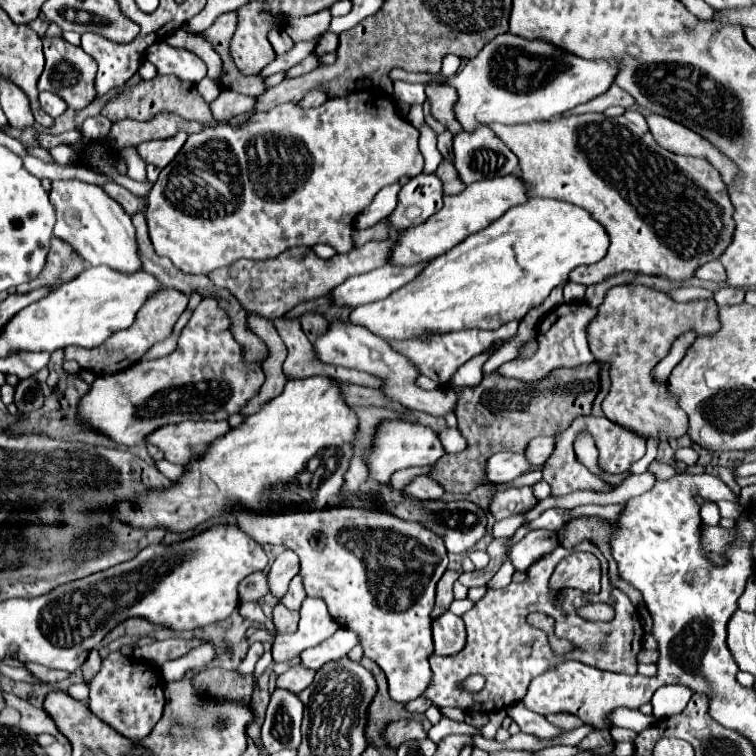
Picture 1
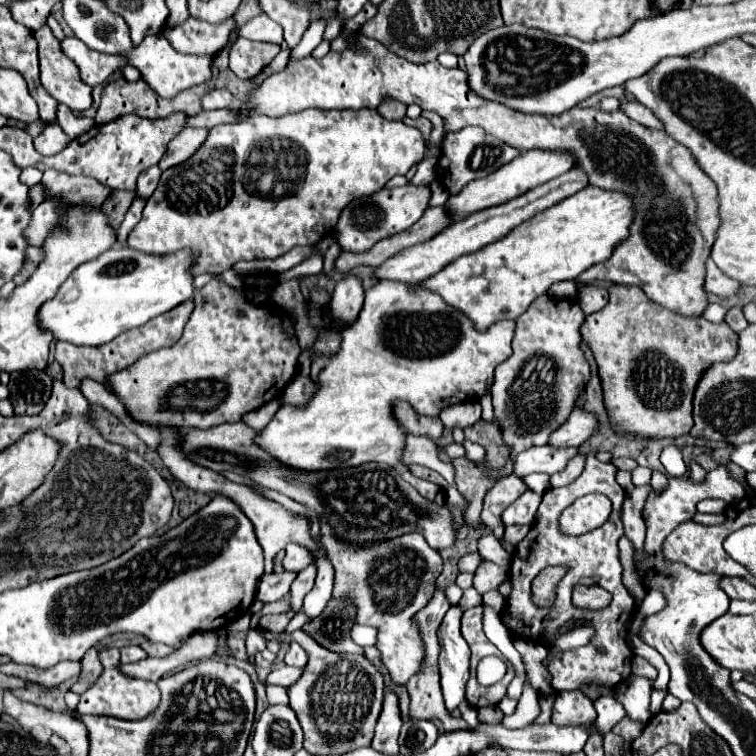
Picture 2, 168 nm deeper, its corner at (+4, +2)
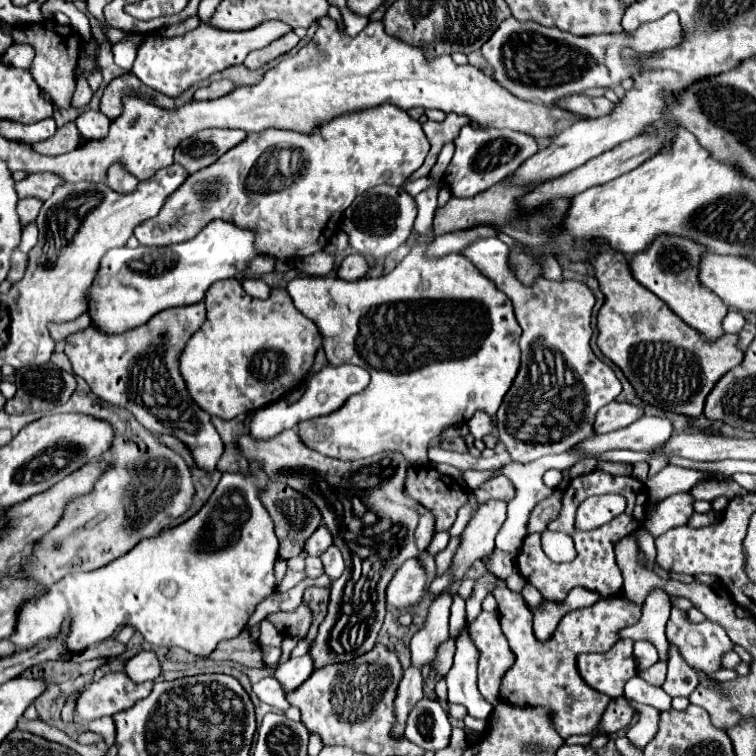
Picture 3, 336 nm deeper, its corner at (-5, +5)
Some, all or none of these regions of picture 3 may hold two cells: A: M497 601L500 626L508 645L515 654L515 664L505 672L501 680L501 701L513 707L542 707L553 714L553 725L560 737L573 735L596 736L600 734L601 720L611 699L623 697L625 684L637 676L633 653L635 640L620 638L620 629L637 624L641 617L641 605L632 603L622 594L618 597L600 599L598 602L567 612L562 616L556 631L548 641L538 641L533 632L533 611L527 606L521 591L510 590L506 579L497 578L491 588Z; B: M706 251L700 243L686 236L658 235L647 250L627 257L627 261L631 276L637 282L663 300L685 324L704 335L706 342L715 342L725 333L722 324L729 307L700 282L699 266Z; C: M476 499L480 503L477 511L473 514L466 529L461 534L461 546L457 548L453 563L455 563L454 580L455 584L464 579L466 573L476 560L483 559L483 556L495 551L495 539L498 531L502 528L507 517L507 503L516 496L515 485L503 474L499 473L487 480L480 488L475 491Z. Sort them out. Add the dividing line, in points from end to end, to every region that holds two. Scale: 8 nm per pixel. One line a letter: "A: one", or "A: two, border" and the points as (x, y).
A: two, border (619, 637), (607, 650), (581, 652), (575, 660), (580, 677), (610, 699)
B: one
C: two, border (507, 502), (500, 499), (488, 499), (480, 503)

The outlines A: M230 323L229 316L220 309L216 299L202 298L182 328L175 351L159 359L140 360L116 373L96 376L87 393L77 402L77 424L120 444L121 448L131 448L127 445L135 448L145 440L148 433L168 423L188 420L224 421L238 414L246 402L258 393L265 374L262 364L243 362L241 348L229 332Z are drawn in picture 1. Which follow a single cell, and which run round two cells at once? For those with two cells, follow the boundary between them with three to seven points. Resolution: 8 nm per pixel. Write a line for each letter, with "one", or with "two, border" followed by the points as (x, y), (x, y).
A: one

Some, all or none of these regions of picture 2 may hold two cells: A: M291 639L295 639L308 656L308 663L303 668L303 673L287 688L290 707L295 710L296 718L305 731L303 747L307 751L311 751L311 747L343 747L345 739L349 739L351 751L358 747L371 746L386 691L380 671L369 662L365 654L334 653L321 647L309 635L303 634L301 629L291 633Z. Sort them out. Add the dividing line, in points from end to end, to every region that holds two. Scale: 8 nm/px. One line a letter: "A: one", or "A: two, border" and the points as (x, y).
A: one

